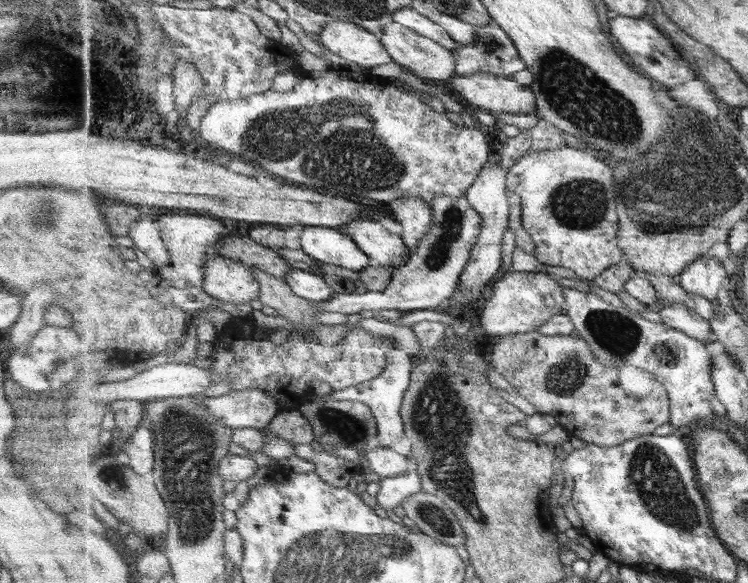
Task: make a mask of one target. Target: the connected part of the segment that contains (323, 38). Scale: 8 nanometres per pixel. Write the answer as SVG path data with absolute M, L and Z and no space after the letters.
M333 20L325 25L317 39L324 48L364 69L392 61L382 39L354 22Z

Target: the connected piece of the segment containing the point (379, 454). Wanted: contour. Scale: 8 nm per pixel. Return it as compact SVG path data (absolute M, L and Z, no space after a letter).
M373 448L365 451L369 467L381 478L397 478L405 476L407 472L413 470L414 465L409 460L409 456L401 455L391 448Z

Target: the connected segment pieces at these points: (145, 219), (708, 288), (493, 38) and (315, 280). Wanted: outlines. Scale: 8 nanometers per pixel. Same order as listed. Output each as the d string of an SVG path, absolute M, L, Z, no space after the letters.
M140 215L136 224L130 226L129 236L156 266L170 266L171 254L167 250L167 244L163 241L160 228L153 227L153 224L155 224L155 222L152 222L154 217Z
M703 256L691 263L677 277L677 281L689 293L695 293L715 301L727 277L729 277L729 272L727 272L727 268L719 258Z
M495 20L476 27L477 41L455 49L456 74L487 72L510 77L528 68L510 34Z
M293 268L285 280L295 294L309 301L327 300L334 293L334 288L322 276L303 269Z

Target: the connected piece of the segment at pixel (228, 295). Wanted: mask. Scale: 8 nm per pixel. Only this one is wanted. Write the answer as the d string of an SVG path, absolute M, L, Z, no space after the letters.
M213 253L203 269L204 288L218 301L245 304L262 293L254 269L243 262Z

